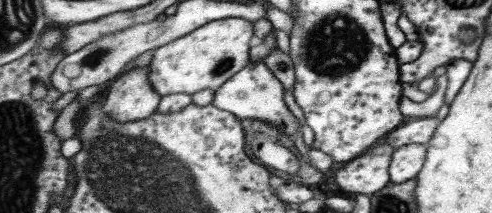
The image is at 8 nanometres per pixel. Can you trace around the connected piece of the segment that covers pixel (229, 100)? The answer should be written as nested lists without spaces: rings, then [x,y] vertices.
[[[264,59],[250,61],[243,70],[215,92],[212,104],[221,110],[227,110],[240,119],[257,119],[267,121],[279,127],[291,140],[297,133],[302,134],[299,120],[291,114],[289,106],[285,104],[284,84],[275,76]]]

